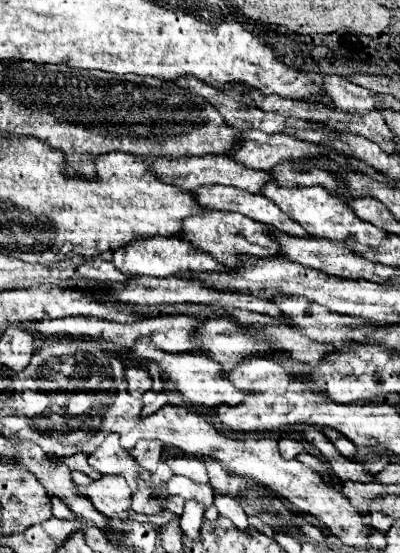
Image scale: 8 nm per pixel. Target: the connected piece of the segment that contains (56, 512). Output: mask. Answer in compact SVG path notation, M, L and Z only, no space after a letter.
M58 497L51 499L52 503L52 514L58 519L75 520L77 519L76 514L72 512Z

